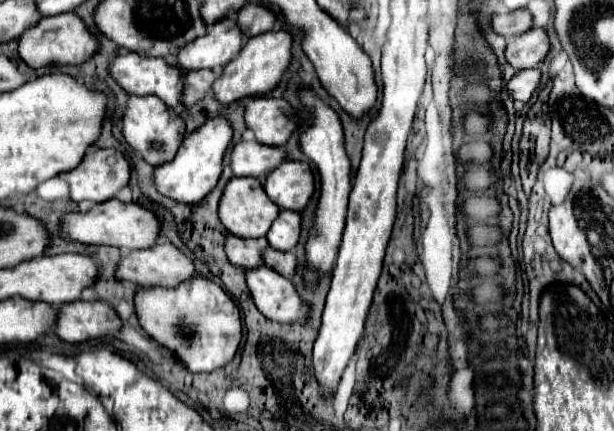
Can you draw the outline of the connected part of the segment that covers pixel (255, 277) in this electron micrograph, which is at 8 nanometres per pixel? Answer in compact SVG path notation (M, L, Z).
M264 265L248 271L246 281L254 303L264 317L278 323L308 323L310 303L298 295L290 279Z

